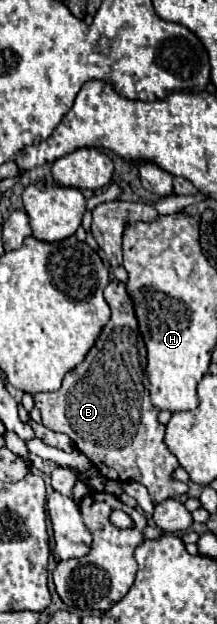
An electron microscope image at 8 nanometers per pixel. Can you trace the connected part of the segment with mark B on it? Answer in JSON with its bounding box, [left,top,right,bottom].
[33,280,189,504]

